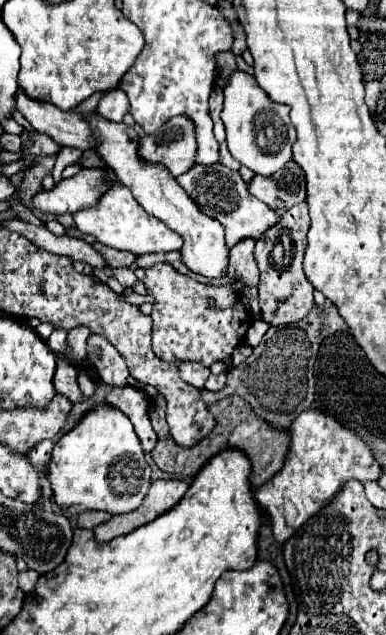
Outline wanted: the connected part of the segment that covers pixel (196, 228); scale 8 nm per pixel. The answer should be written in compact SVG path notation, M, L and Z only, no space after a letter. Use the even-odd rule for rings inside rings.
M92 112L90 116L86 116L86 120L90 120L96 136L98 136L98 154L102 156L102 160L116 172L118 182L122 182L124 186L128 186L134 194L134 198L140 202L140 206L150 212L152 216L156 216L158 220L162 220L168 228L172 228L174 232L178 232L184 238L184 246L180 250L182 254L182 262L194 272L194 274L202 274L206 278L222 278L228 272L228 246L224 242L224 228L218 220L212 220L210 216L206 216L190 198L188 194L178 186L176 178L172 178L172 174L168 174L164 168L160 168L160 164L144 164L144 160L138 158L138 134L134 132L134 128L126 126L124 122L116 124L116 122L108 122L104 118L96 118L96 114Z

